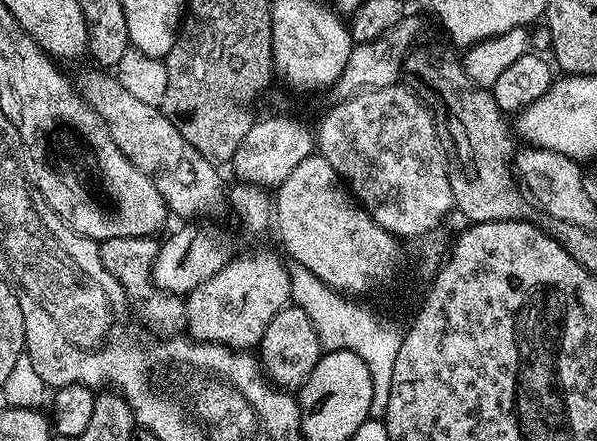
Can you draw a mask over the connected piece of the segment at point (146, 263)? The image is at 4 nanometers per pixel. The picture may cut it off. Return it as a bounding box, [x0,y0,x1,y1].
[98,236,186,340]

